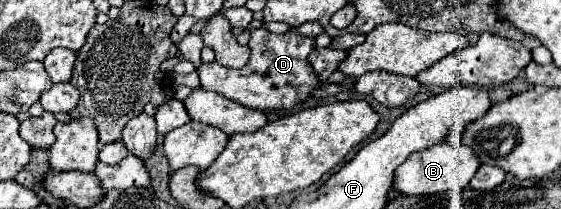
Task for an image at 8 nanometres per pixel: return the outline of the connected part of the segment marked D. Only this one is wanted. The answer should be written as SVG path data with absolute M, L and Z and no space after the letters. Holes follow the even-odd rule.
M252 29L248 43L252 57L250 65L244 69L230 69L216 61L202 63L196 67L200 85L208 91L220 93L232 101L240 101L246 107L254 109L290 109L296 103L304 101L314 87L320 85L318 77L308 65L308 53L314 49L314 39L302 37L296 31L270 33L266 29ZM238 91L238 93L236 93Z

